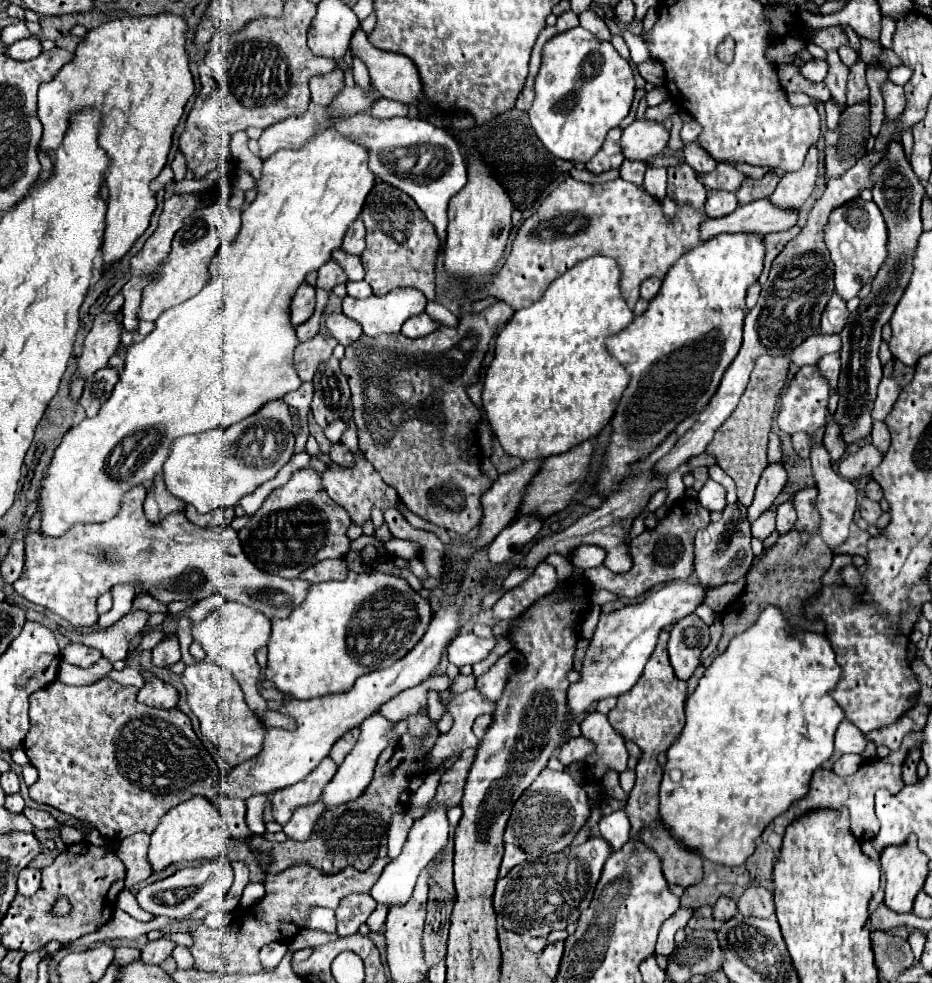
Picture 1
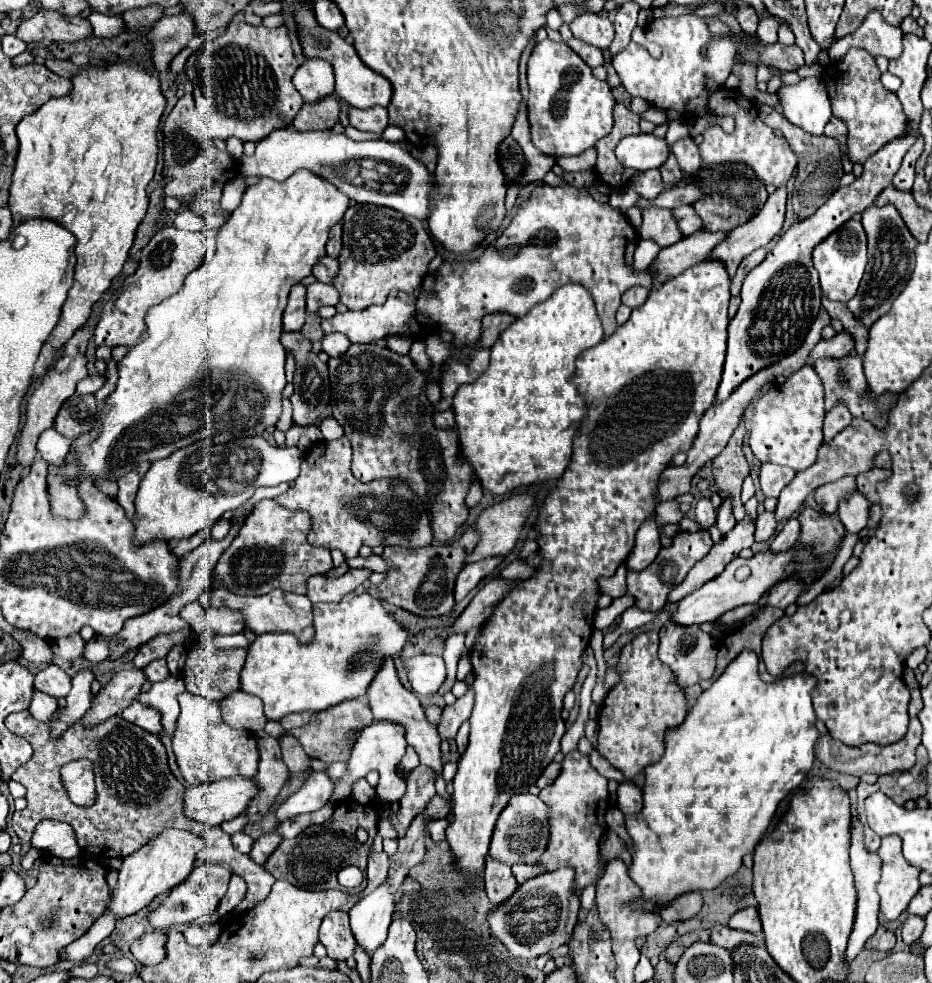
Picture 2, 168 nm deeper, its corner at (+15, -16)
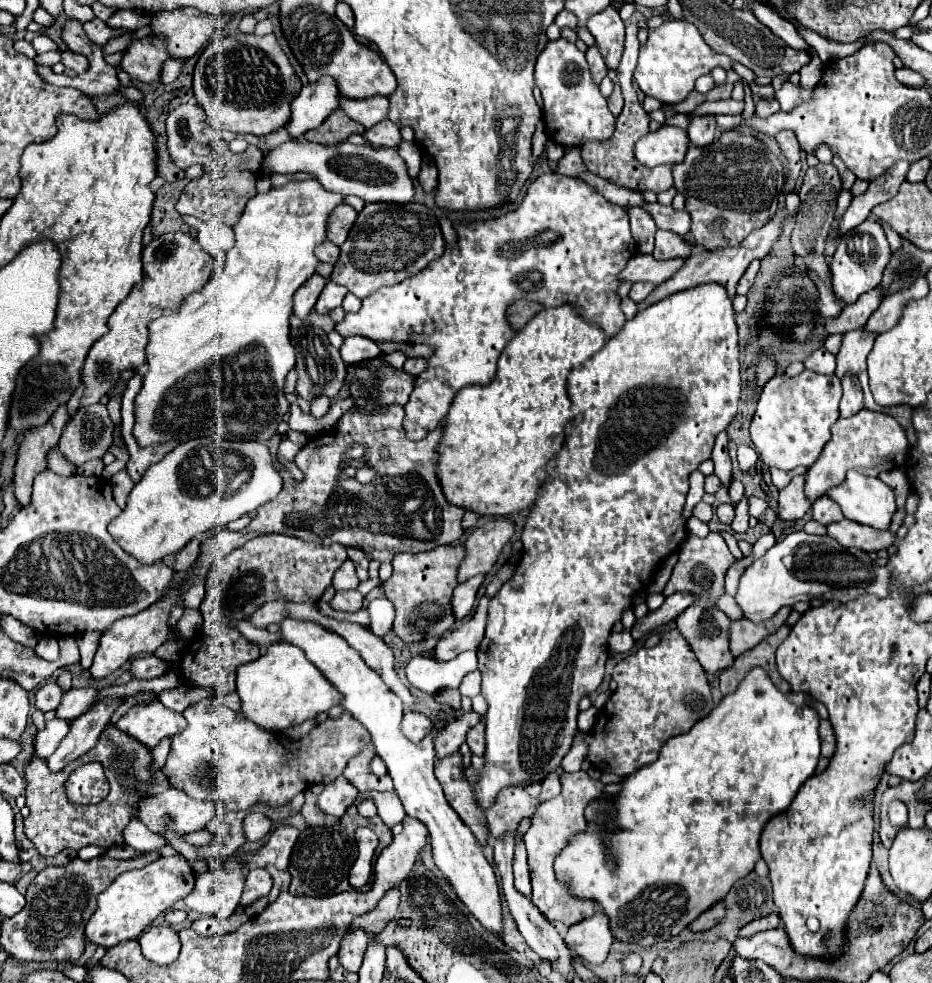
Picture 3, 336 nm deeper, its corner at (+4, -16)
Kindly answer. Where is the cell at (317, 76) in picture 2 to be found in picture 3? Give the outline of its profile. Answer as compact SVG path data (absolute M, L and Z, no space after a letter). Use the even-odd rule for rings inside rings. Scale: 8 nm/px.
M324 76L316 84L306 84L290 108L292 116L286 124L286 130L290 138L296 140L308 130L318 128L338 108L336 82L330 76Z

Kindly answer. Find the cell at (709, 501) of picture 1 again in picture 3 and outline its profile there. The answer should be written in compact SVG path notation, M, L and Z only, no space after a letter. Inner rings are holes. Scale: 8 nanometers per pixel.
M718 504L716 506L716 516L720 518L722 524L730 524L734 520L734 506L732 504Z

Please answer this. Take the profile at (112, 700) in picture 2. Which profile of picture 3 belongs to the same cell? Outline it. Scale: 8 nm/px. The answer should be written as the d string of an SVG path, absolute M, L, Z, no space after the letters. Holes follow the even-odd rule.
M104 698L96 704L96 708L88 710L80 716L72 726L64 740L58 744L52 756L46 758L50 772L60 772L68 762L76 760L78 756L86 754L90 748L96 746L102 730L106 728L110 716L118 710L120 698Z

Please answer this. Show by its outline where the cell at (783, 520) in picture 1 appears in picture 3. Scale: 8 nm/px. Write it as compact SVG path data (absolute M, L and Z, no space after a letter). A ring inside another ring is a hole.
M860 410L852 418L838 418L836 426L832 426L832 438L826 442L820 458L808 468L806 474L806 494L810 500L824 496L824 492L840 482L850 470L858 470L866 476L878 476L880 472L894 470L896 466L904 464L908 458L910 444L906 440L904 428L888 414Z

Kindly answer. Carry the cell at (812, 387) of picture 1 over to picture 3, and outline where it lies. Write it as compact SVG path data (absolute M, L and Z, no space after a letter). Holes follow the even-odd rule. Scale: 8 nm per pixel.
M804 370L802 374L790 378L786 374L778 374L772 380L768 380L768 384L764 386L760 400L758 400L758 410L752 418L752 426L750 426L750 434L752 434L752 442L758 448L764 464L768 464L770 468L780 468L780 470L790 470L796 466L810 466L812 462L816 462L816 458L820 456L824 444L830 440L830 428L832 424L840 418L840 404L842 398L842 386L840 386L840 378L838 376L826 376L826 374L816 374L810 370Z

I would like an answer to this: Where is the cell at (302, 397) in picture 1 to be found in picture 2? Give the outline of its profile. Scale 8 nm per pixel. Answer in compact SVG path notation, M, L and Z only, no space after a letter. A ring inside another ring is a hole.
M287 398L283 400L283 414L281 414L279 422L277 422L277 428L283 430L283 432L291 428L291 402Z

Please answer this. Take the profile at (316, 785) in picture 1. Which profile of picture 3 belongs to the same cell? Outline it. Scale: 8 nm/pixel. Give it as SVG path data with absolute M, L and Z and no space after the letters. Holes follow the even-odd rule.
M340 776L332 784L324 786L324 792L318 796L318 806L332 816L342 816L358 798L358 790L344 778Z

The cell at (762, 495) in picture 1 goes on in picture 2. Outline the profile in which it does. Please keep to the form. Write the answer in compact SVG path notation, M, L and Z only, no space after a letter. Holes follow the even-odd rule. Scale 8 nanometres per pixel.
M745 516L741 522L737 522L737 526L729 534L725 534L725 538L721 542L713 544L713 548L707 552L707 556L689 570L687 578L679 586L673 588L673 592L669 594L669 602L681 600L681 596L687 596L687 592L697 590L701 584L715 578L717 574L721 574L725 570L725 566L743 548L751 548L751 544L755 542L753 532L755 532L755 522L749 516Z

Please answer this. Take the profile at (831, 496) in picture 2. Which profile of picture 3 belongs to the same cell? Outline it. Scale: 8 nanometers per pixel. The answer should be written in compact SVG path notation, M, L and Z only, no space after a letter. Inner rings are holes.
M822 496L812 504L812 520L820 522L824 526L840 522L842 518L844 516L842 516L840 508L836 508L836 504L832 504L832 500L828 500L828 496Z

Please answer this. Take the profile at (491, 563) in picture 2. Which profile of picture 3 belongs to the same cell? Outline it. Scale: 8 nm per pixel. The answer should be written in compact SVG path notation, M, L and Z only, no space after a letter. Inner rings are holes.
M474 576L472 580L466 580L466 582L462 582L454 588L454 592L452 592L452 612L454 612L456 620L462 620L470 614L474 600L476 600L476 592L478 592L482 580L484 580L484 576Z

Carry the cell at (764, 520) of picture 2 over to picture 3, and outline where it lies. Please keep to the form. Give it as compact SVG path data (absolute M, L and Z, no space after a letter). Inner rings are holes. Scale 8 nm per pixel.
M796 476L786 488L780 490L778 516L782 520L798 520L810 510L812 502L804 492L804 482L806 482L806 476Z

